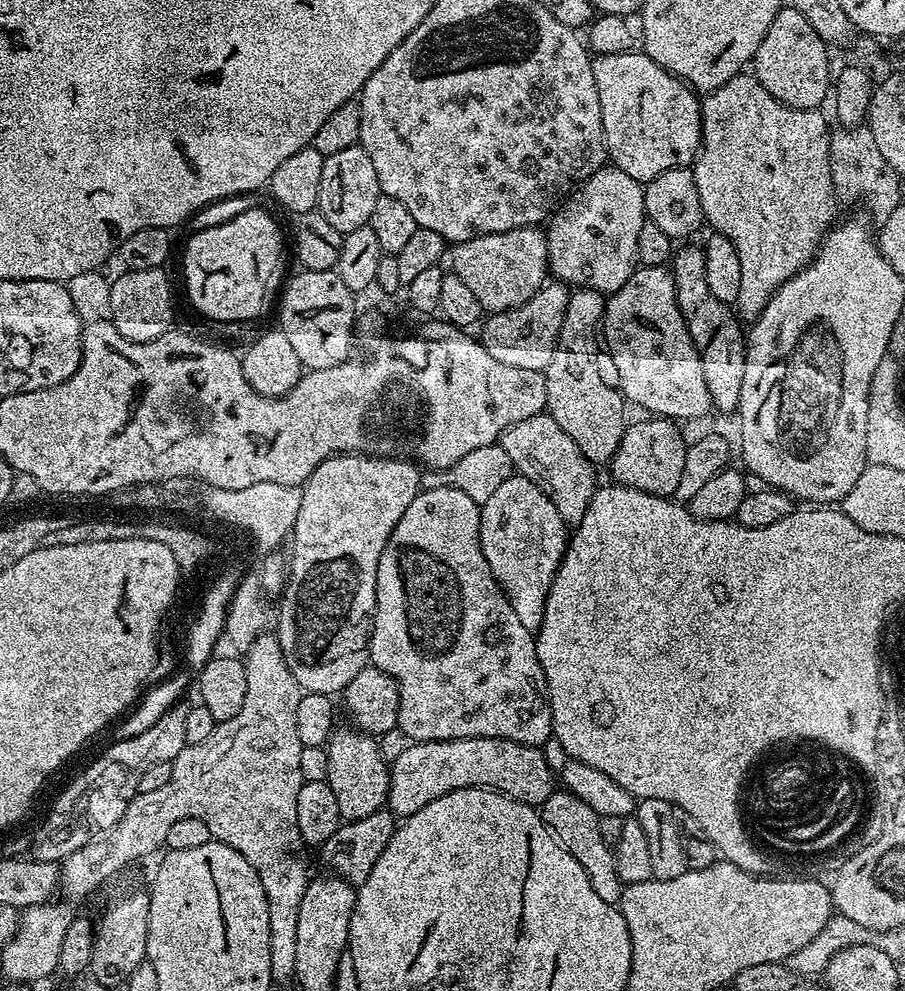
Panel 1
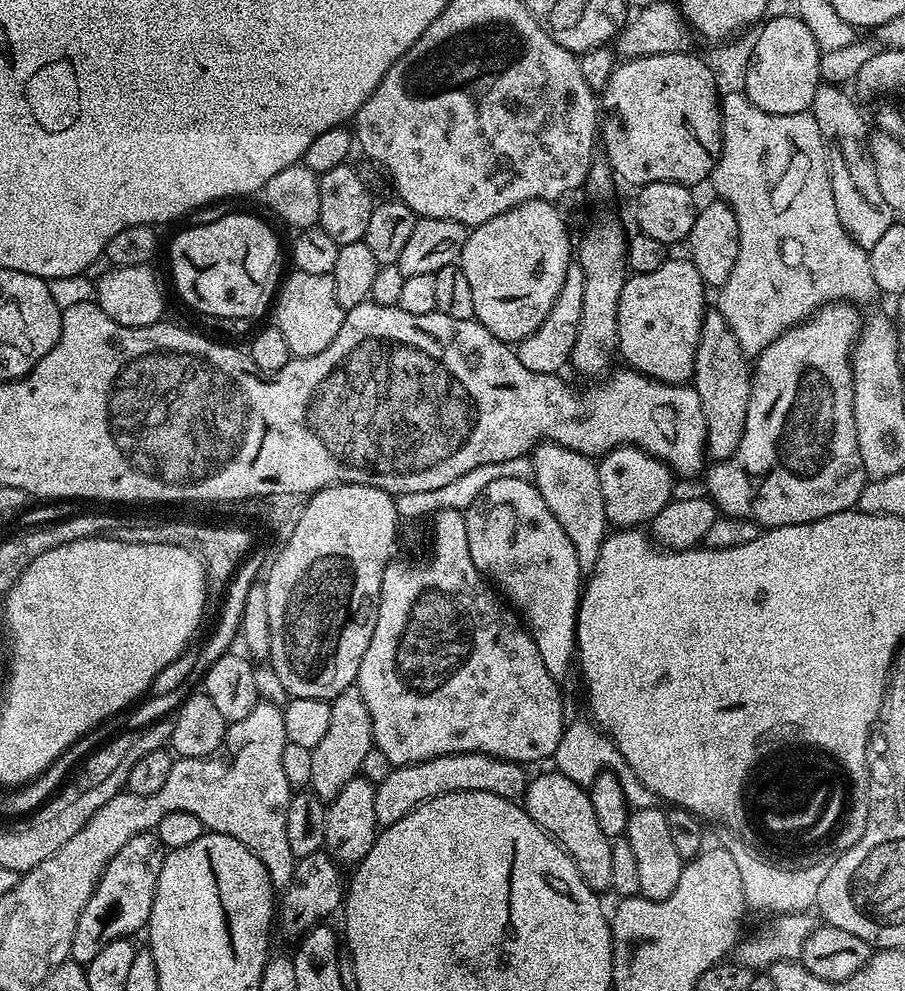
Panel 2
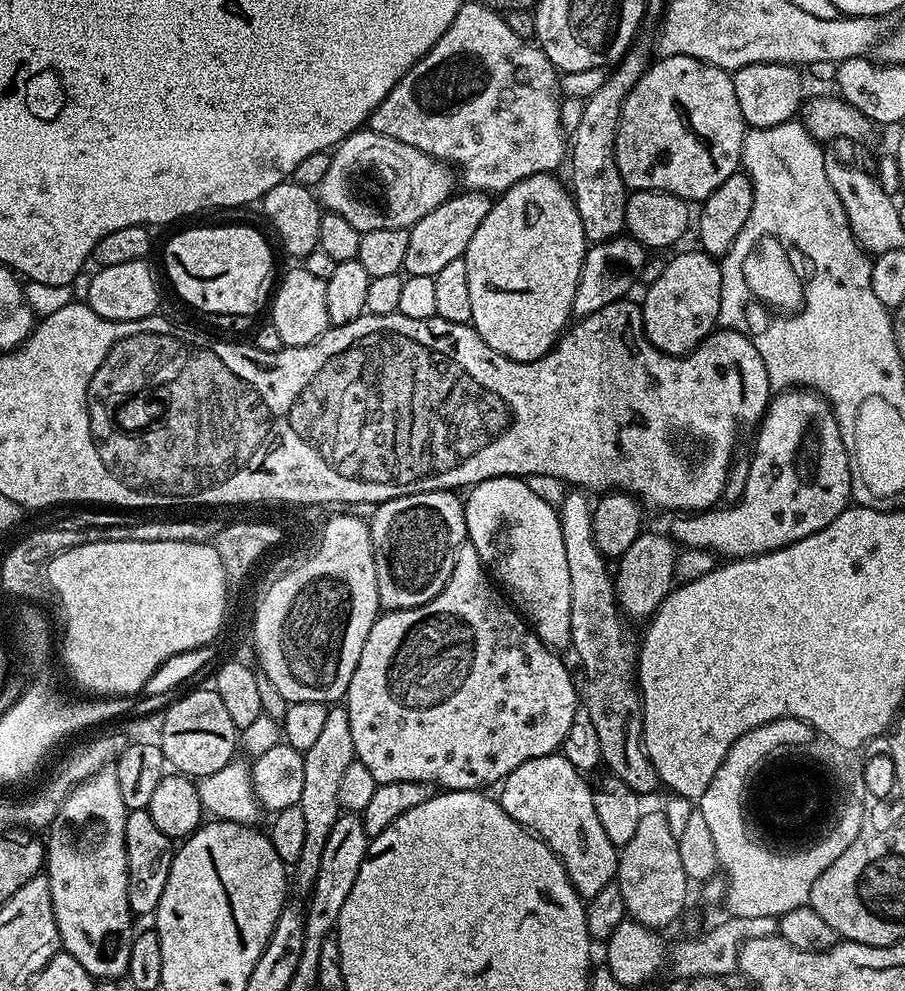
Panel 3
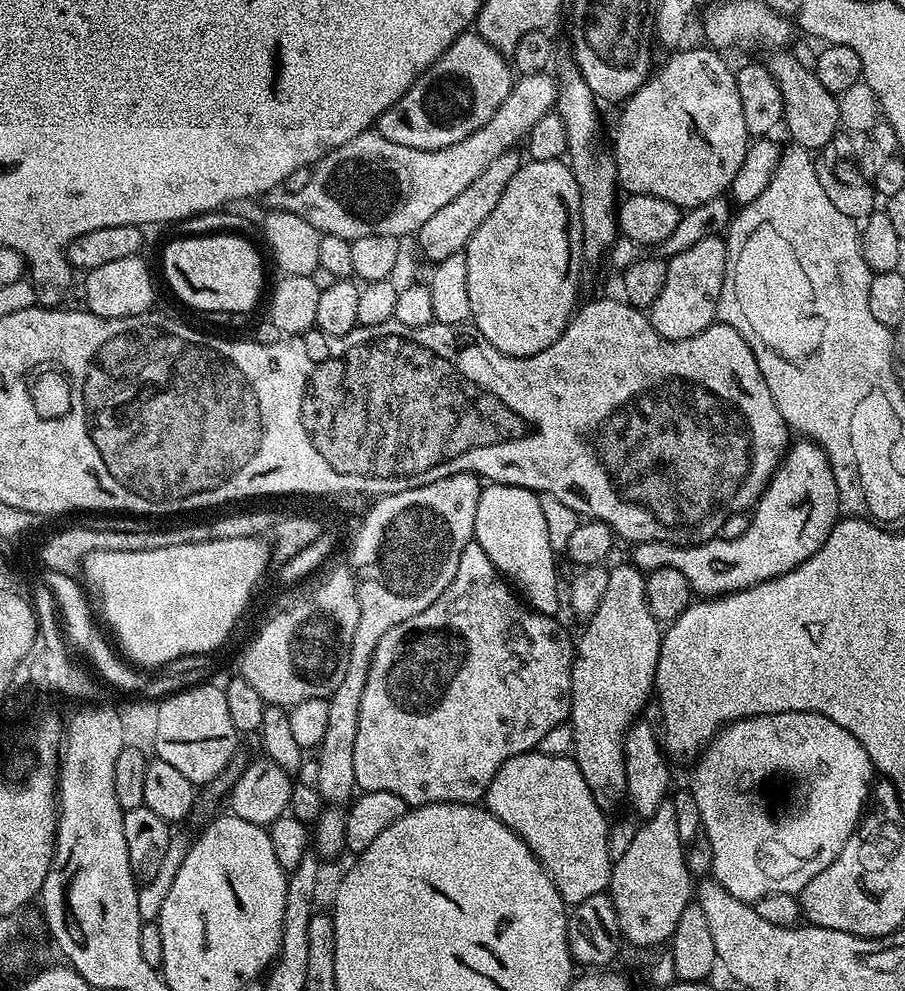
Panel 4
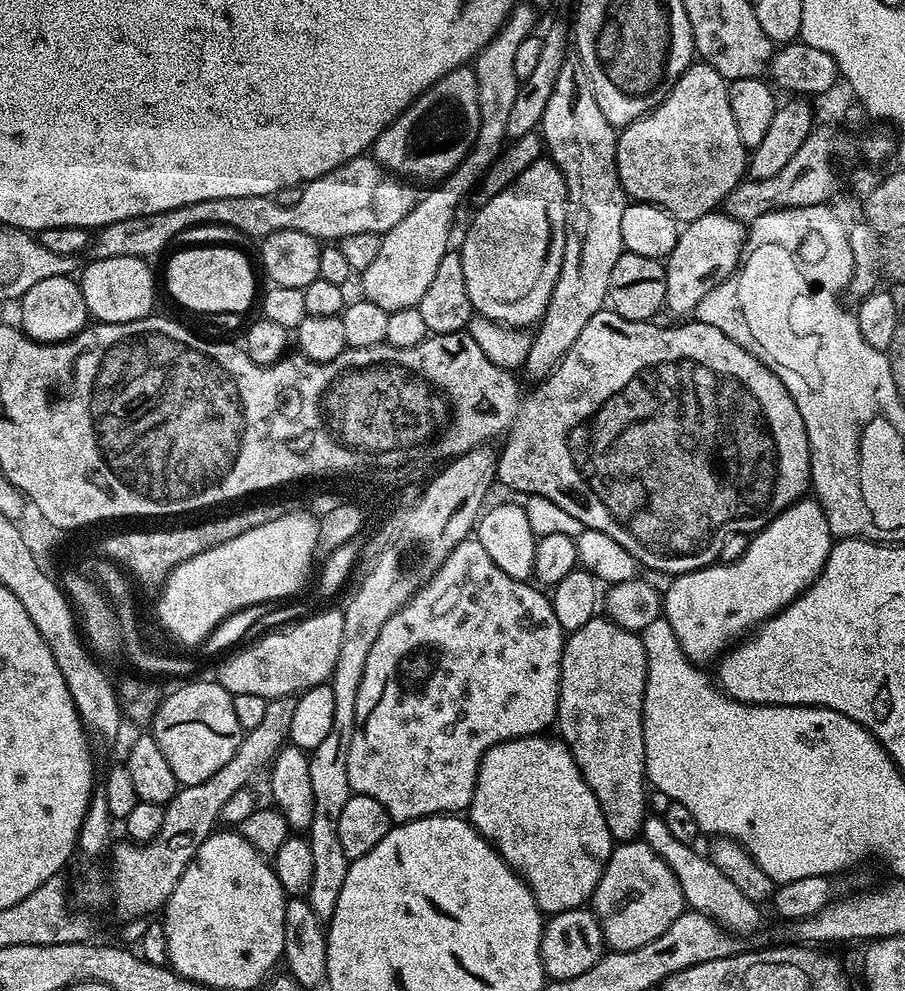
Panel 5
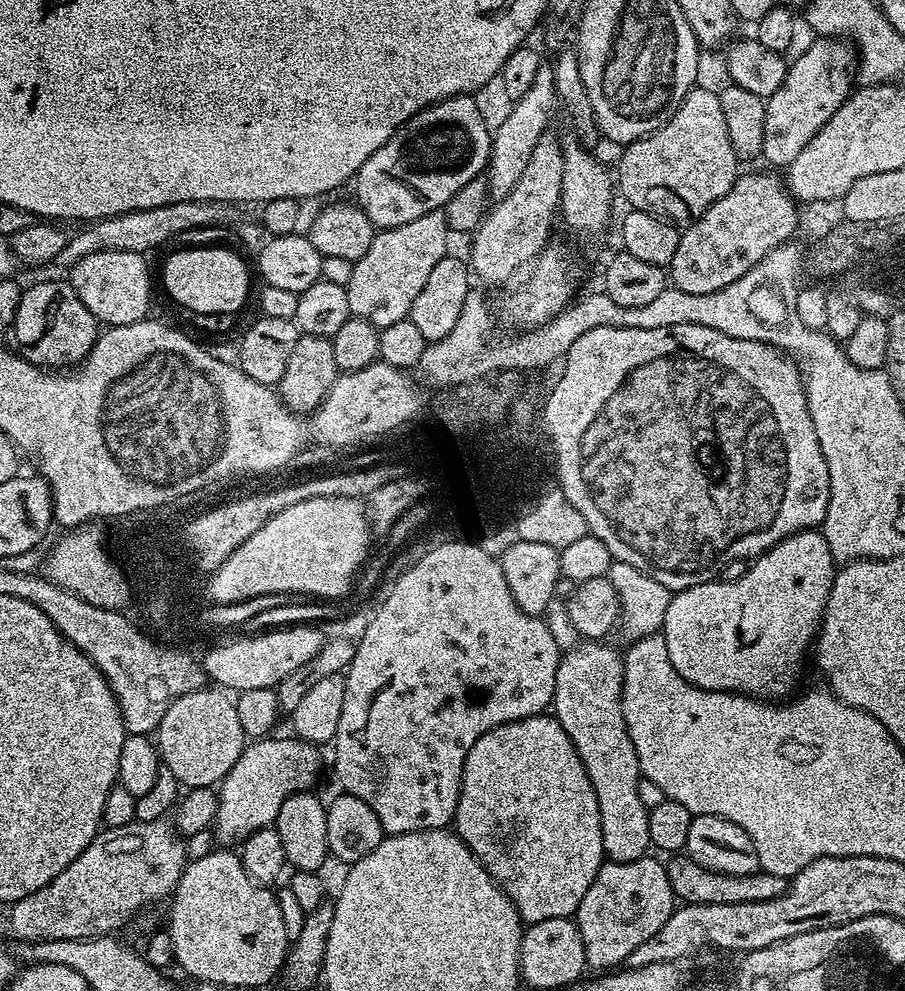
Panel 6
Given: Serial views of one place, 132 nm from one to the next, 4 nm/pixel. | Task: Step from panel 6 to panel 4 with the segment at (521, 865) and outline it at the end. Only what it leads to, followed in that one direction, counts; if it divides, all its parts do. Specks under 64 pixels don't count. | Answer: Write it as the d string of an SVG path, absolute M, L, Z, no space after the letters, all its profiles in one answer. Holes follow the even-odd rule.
M544 750L523 752L510 758L494 774L488 792L483 798L489 812L494 814L507 828L514 830L522 842L538 858L538 862L548 872L560 897L565 904L575 906L586 902L586 898L594 898L594 894L604 892L608 887L608 879L612 877L613 853L608 853L610 841L605 809L594 802L594 794L590 794L590 786L586 786L586 778L582 778L582 770L578 770L575 759L571 755L547 756Z

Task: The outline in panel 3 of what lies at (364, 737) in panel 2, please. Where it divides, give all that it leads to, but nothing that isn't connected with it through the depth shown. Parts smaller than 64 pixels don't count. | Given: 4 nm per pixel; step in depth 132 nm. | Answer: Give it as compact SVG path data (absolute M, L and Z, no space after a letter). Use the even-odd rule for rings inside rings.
M329 707L326 722L320 737L304 752L306 770L302 777L302 798L300 809L306 821L306 839L302 845L302 854L298 854L298 862L294 865L294 884L304 890L311 889L318 878L318 866L322 863L322 849L330 839L330 830L334 830L334 822L342 814L340 808L340 787L344 784L344 775L348 767L354 764L356 751L354 738L350 735L350 718L347 707Z

